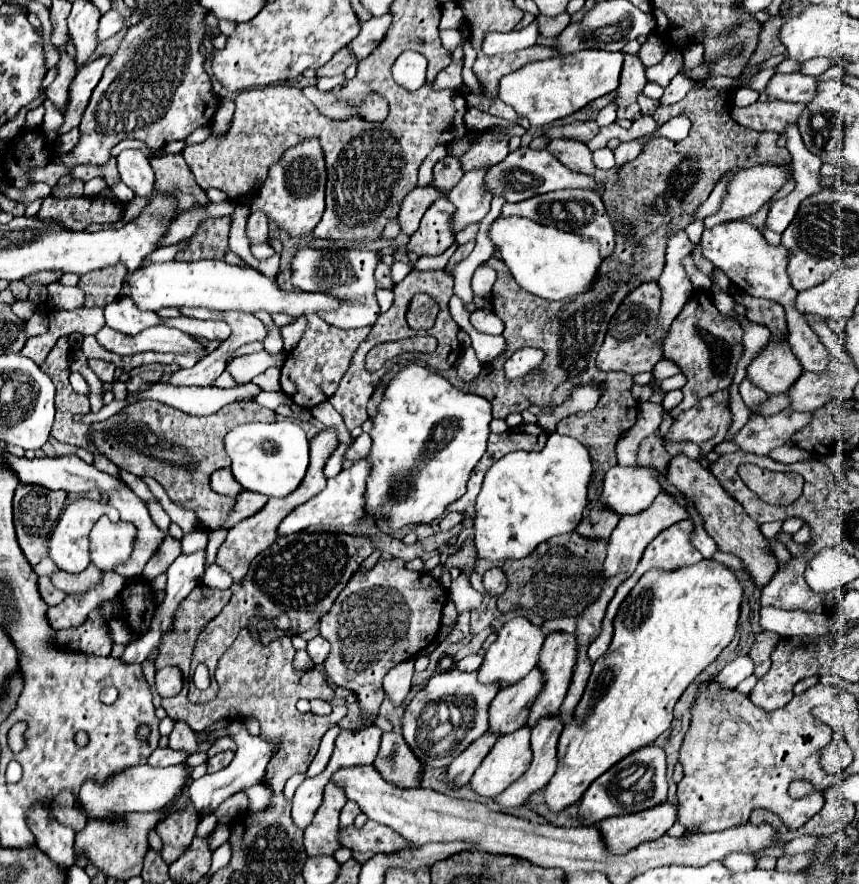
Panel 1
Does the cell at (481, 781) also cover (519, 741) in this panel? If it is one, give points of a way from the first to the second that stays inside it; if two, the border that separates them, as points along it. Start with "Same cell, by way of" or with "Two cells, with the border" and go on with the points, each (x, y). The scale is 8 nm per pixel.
Same cell, by way of (499, 764)

